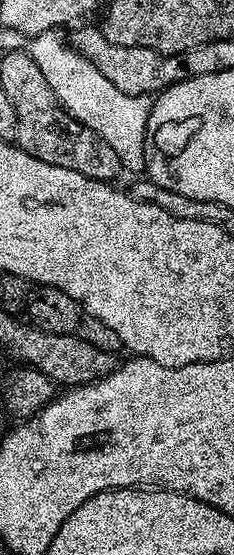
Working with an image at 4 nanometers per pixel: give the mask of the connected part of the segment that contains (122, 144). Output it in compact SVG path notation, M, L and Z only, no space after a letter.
M57 29L43 34L33 35L29 39L28 53L36 60L36 68L44 72L44 80L48 80L48 88L58 97L58 105L74 118L81 126L86 126L97 138L107 142L120 156L123 167L127 171L145 171L144 144L146 143L146 125L150 115L151 103L137 94L125 94L74 49L73 45L62 46L62 38Z

